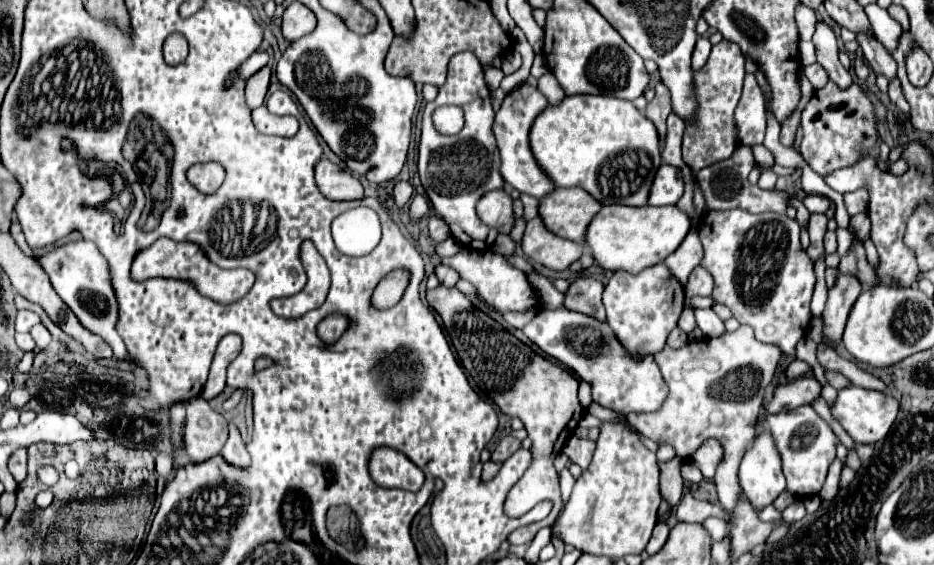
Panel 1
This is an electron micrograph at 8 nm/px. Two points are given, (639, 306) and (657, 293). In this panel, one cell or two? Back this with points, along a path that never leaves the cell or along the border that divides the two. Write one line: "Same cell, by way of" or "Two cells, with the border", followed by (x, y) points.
Same cell, by way of (648, 300)

